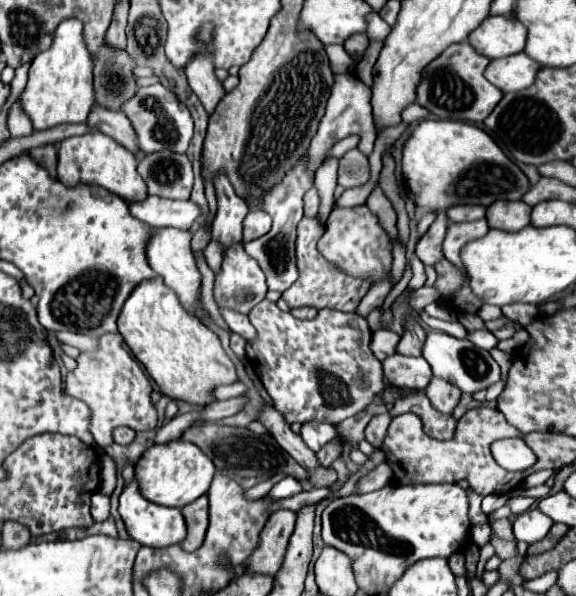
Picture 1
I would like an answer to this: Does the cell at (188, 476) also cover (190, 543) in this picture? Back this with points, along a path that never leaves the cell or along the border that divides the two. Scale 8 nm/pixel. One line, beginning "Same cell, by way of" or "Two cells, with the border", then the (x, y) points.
Two cells, with the border (181, 509), (184, 508), (184, 506), (187, 506), (188, 504), (194, 502), (194, 500), (200, 498), (200, 496), (207, 495)

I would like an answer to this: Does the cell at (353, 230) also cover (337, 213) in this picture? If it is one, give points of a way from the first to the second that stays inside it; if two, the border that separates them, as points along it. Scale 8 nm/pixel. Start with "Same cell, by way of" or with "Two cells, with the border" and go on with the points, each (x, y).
Same cell, by way of (346, 220)

